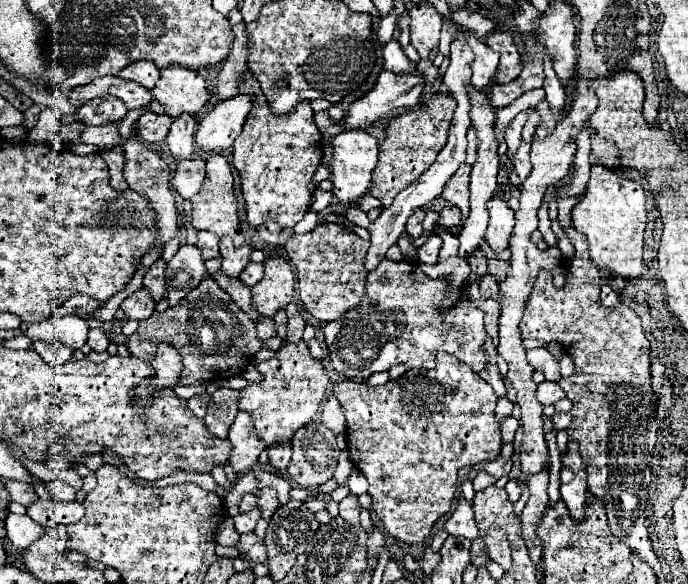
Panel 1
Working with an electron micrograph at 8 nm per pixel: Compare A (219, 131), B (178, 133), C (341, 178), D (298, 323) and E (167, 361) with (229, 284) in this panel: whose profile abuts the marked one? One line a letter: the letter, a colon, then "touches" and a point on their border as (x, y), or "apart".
A: apart
B: apart
C: apart
D: apart
E: apart

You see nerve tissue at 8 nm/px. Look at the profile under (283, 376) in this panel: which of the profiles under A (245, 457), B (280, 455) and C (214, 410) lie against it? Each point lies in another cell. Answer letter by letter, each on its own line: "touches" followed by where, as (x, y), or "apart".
A: touches (254, 427)
B: touches (279, 442)
C: touches (238, 401)

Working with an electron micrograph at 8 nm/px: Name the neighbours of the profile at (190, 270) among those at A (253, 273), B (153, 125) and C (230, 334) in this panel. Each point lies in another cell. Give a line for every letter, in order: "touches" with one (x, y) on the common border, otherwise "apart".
A: apart
B: apart
C: touches (188, 293)

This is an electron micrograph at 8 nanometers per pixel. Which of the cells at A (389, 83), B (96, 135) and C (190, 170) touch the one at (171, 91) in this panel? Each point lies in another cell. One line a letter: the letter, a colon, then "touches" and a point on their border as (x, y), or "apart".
A: apart
B: apart
C: apart

